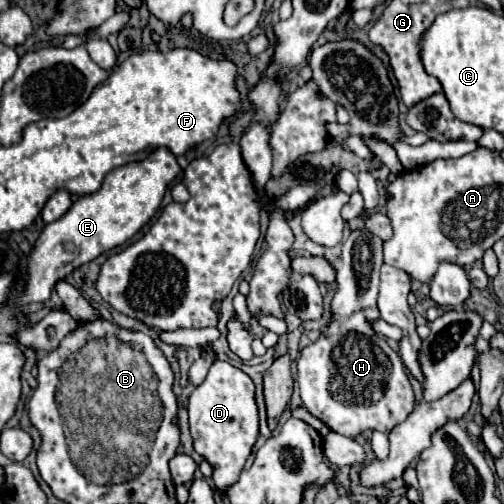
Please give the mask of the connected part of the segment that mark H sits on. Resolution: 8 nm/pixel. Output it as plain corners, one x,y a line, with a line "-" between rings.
364,229
352,231
342,247
342,263
330,303
332,319
320,337
300,351
296,361
302,405
332,431
350,439
366,429
388,433
414,409
414,391
400,355
372,327
374,319
380,317
376,301
382,263
382,241

